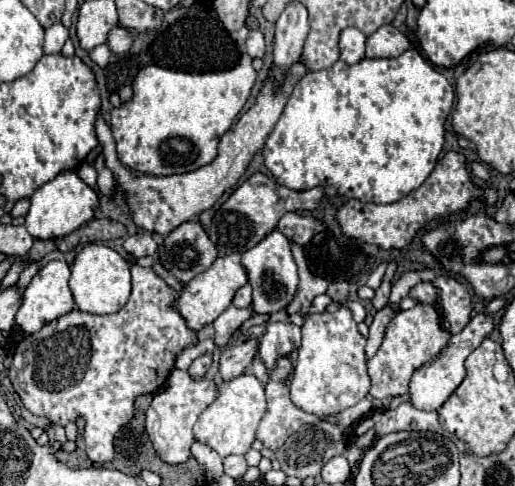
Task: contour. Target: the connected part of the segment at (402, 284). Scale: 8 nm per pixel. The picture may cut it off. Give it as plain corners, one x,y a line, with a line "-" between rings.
422,269
422,271
404,271
402,277
392,285
392,295
390,301
398,303
400,299
404,299
408,295
408,291
422,283
422,281
434,281
436,279
436,271
434,269

